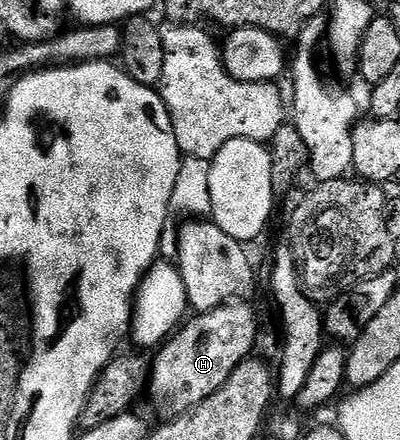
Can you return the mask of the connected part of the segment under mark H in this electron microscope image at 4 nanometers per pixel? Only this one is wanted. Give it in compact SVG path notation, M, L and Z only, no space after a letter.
M238 300L196 313L192 322L184 321L158 347L159 355L149 366L149 382L151 378L151 402L160 419L170 420L213 396L213 392L233 376L233 368L252 357L259 322L251 304L247 300Z

